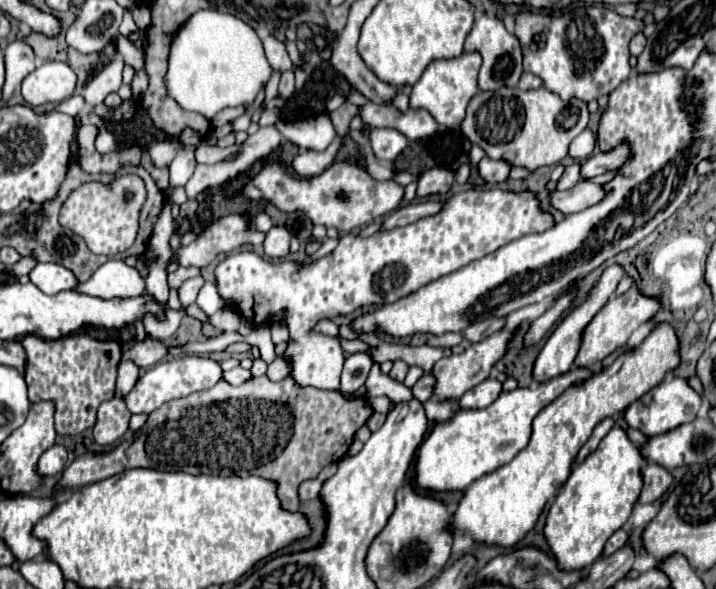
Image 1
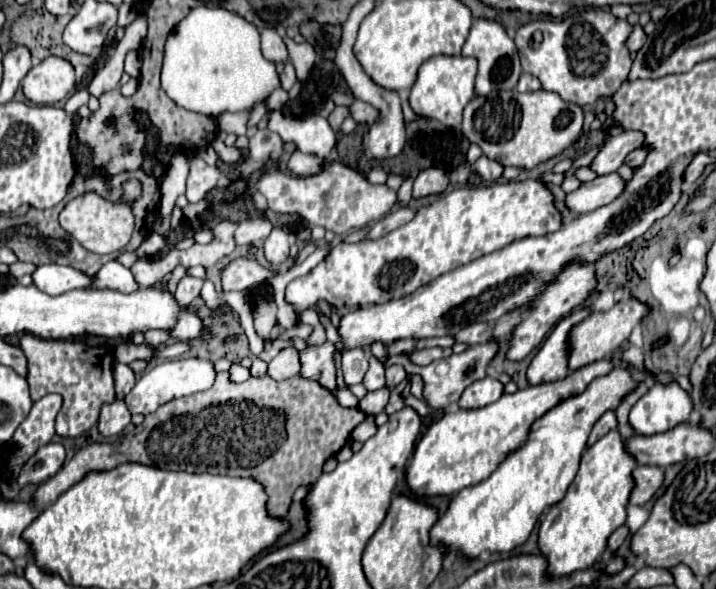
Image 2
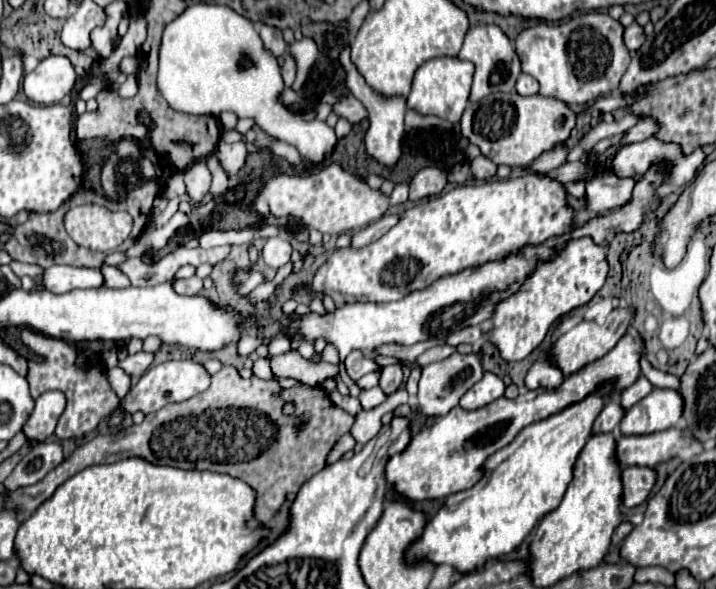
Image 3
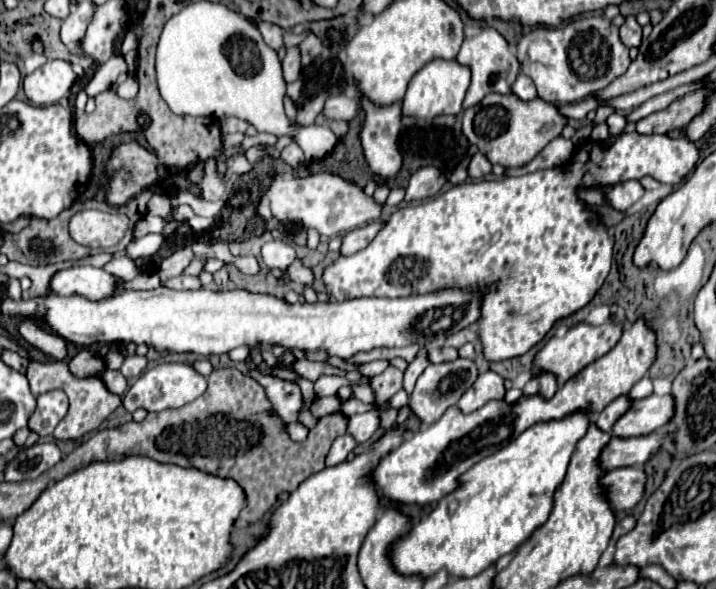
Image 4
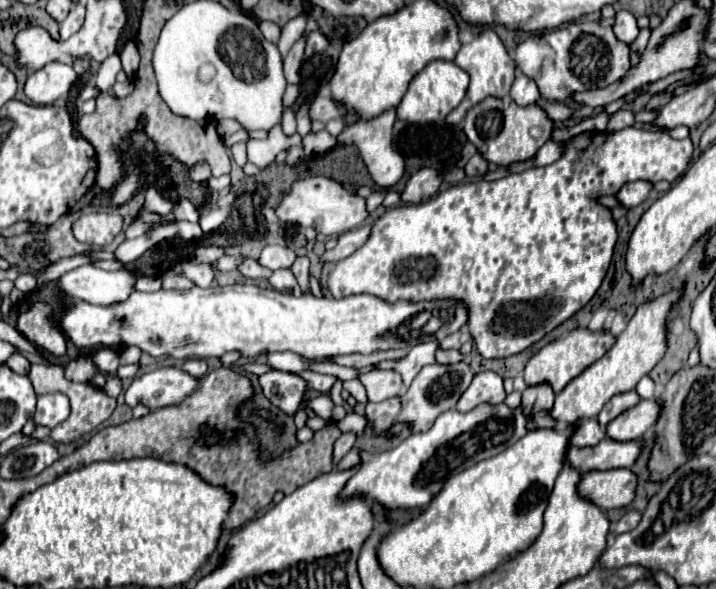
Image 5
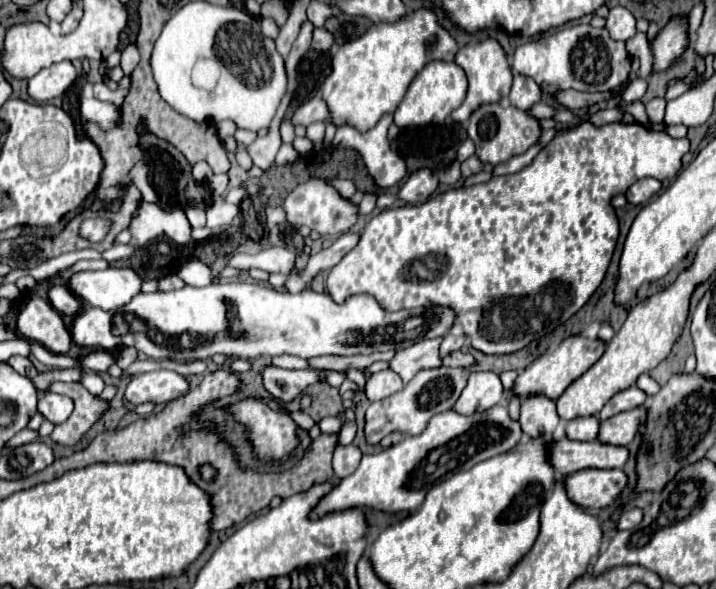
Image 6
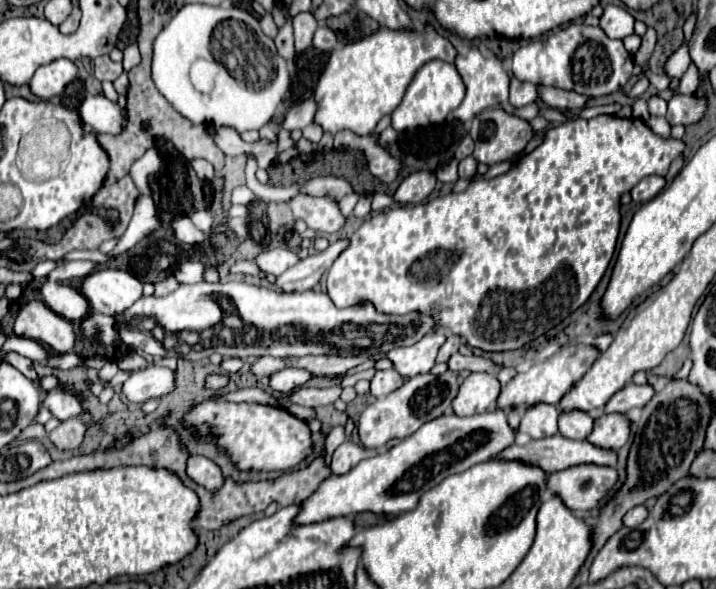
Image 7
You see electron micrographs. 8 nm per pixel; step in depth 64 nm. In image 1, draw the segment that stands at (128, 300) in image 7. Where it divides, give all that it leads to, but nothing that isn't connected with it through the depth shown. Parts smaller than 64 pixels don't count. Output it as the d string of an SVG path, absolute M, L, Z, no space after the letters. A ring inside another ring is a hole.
M38 262L30 272L30 280L44 294L58 294L62 290L72 290L78 284L70 270L54 262Z

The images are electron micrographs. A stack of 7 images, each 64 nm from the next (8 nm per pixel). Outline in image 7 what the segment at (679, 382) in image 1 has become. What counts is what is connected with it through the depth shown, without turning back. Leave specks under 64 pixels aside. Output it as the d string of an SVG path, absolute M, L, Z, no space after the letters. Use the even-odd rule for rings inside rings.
M608 414L600 416L594 420L594 430L588 436L588 440L600 448L610 448L610 450L620 450L630 438L630 418L626 414Z

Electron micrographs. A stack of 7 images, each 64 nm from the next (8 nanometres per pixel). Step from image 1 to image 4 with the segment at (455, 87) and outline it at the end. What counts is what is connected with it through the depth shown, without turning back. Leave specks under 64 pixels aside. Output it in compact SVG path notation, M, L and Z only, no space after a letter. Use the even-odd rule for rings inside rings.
M430 60L410 80L408 92L402 100L404 116L414 116L420 120L442 116L442 114L460 116L468 86L470 86L470 68L468 66L464 66L456 60Z

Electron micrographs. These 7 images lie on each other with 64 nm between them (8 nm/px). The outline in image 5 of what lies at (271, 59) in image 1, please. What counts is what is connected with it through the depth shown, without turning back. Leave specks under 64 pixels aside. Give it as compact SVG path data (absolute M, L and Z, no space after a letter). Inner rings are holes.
M260 22L260 30L262 30L262 34L264 34L264 38L268 40L268 42L272 42L272 44L278 44L278 40L280 40L280 26L276 26L274 22Z

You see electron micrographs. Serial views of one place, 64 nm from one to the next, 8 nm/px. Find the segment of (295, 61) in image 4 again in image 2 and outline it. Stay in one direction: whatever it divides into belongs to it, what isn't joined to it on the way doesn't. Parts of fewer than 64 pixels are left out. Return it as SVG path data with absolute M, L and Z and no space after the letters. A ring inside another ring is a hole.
M286 62L284 72L282 72L282 76L280 76L280 86L282 86L284 90L290 90L290 88L294 86L294 82L296 82L296 72L294 72L292 64Z

